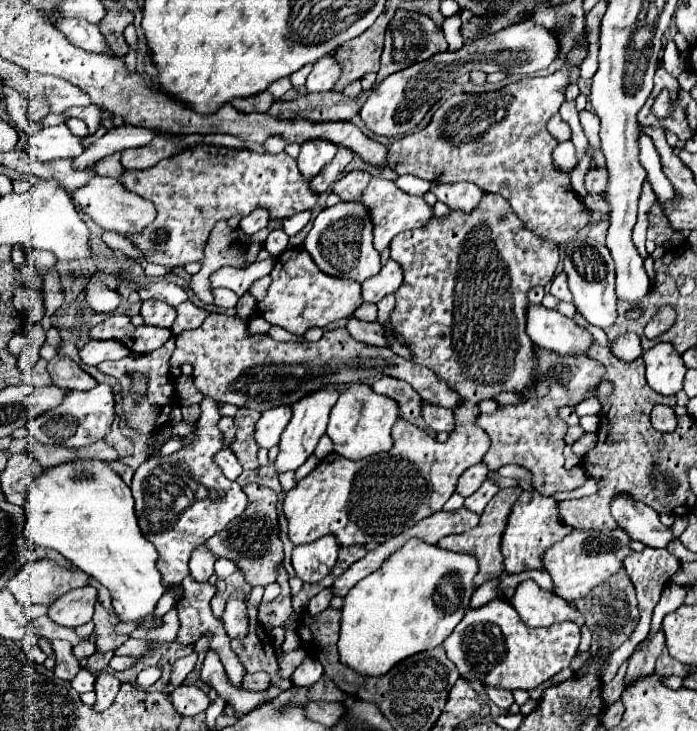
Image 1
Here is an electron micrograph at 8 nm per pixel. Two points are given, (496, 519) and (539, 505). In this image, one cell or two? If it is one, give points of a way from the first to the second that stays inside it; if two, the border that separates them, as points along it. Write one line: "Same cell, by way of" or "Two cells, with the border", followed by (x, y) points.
Two cells, with the border (505, 573), (504, 557), (501, 553), (502, 534), (508, 523), (509, 511), (523, 490)

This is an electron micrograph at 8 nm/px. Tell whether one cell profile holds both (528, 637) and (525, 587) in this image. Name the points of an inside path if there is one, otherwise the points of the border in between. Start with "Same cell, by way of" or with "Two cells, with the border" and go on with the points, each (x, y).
Two cells, with the border (511, 602), (520, 618), (524, 621), (524, 624), (532, 628), (549, 628), (557, 623), (567, 621), (575, 622), (578, 625)

